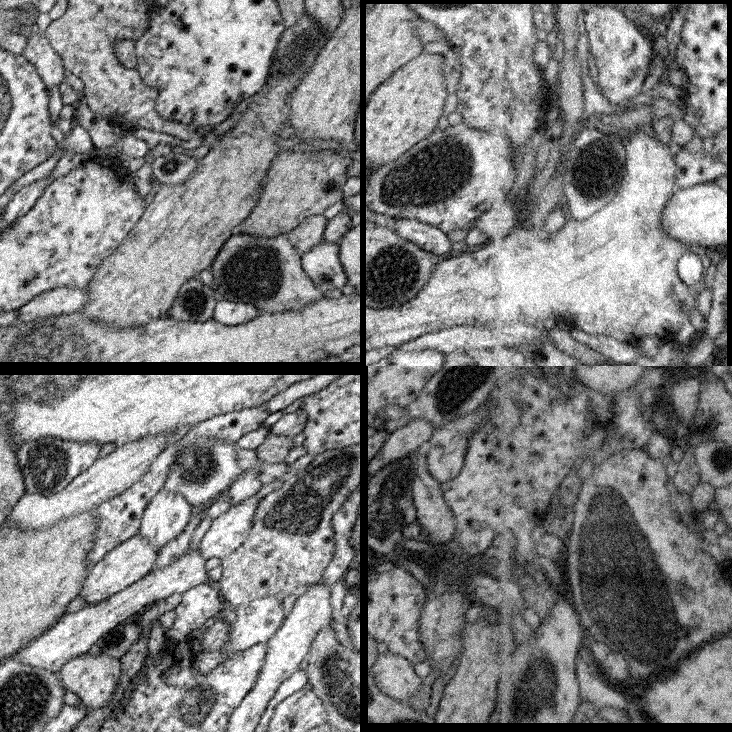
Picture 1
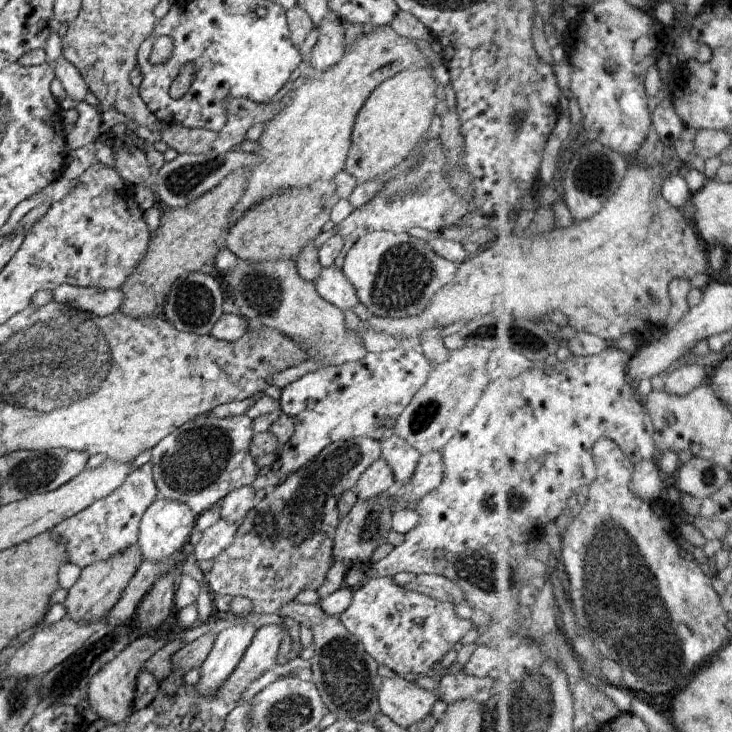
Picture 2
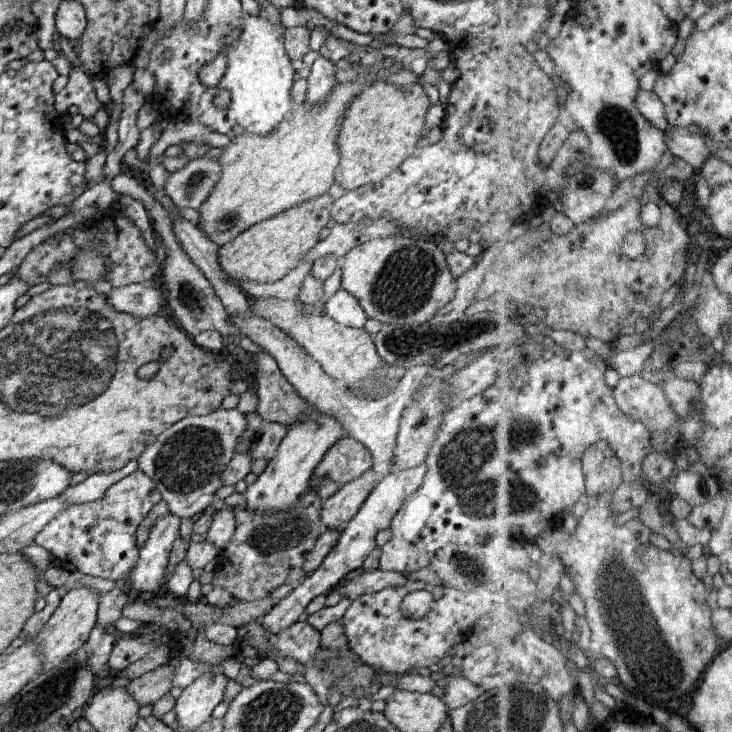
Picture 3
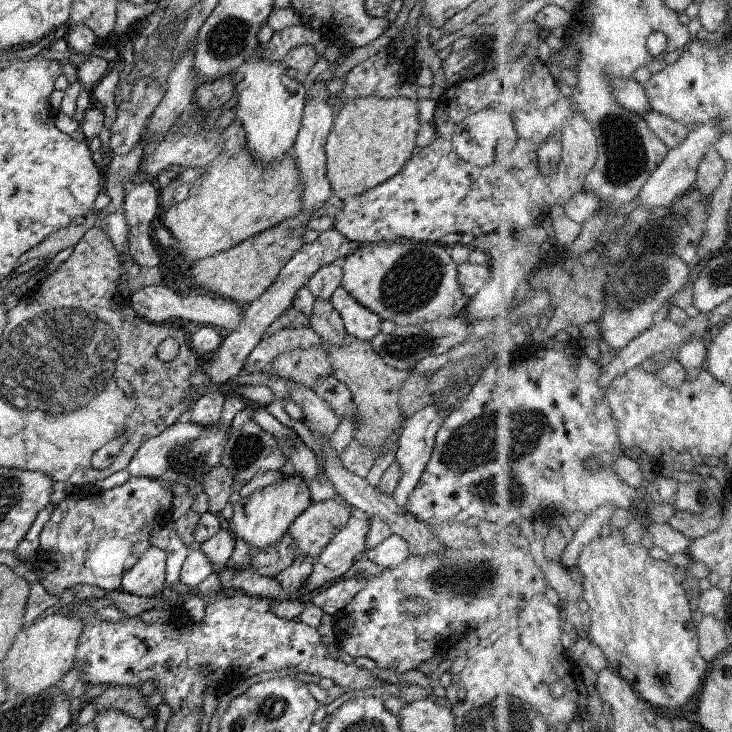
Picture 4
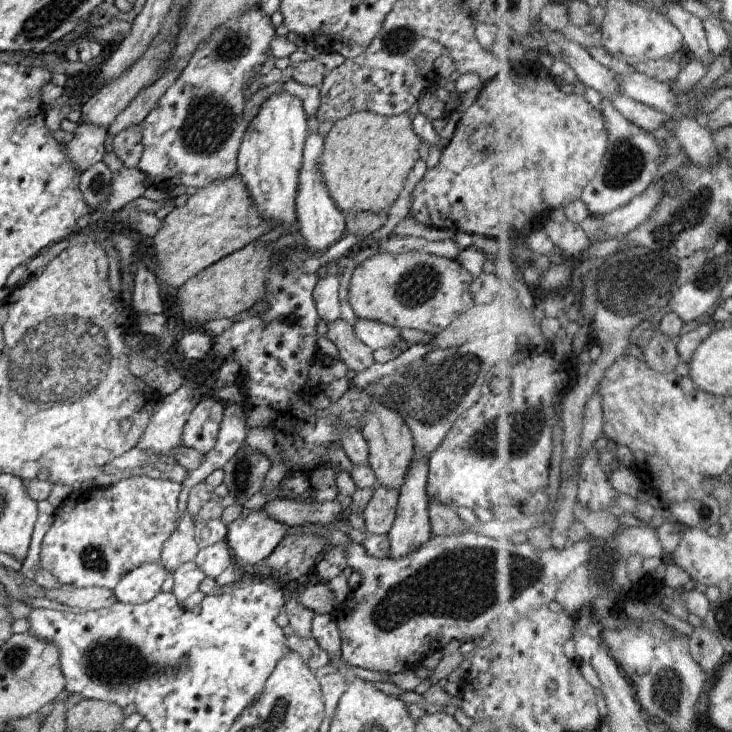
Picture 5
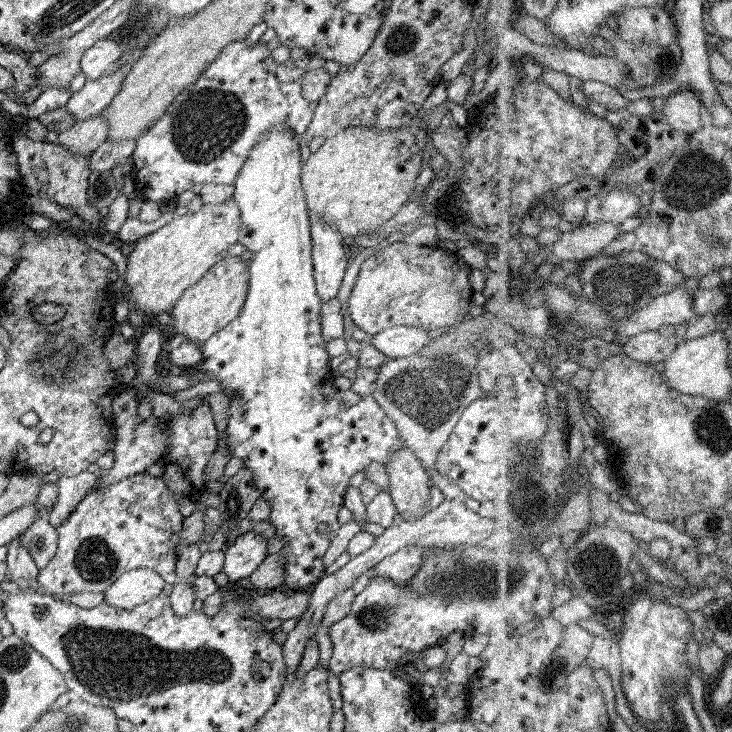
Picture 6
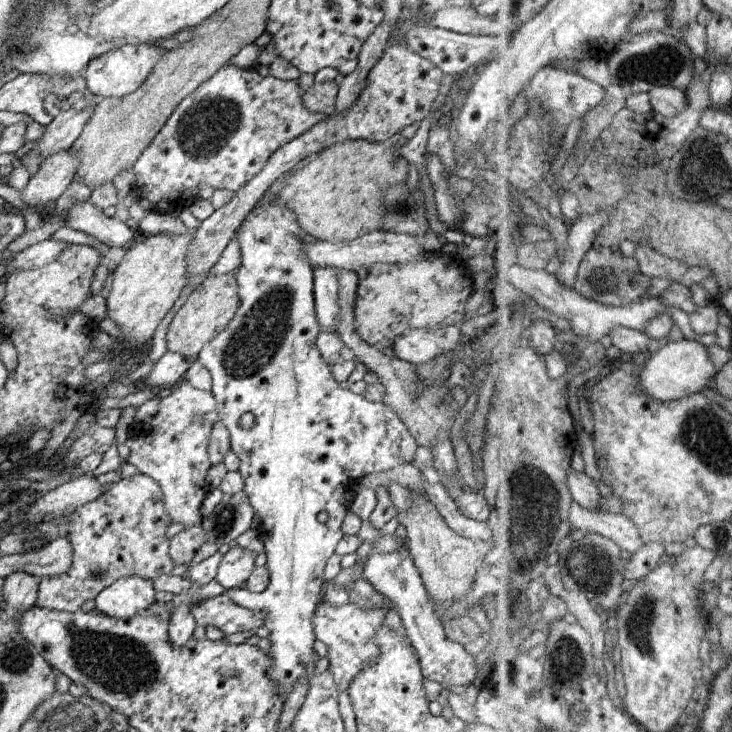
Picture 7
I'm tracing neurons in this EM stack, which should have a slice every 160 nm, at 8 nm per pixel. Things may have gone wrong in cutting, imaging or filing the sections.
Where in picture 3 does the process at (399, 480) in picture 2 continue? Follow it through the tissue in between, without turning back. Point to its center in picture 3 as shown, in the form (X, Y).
(376, 423)

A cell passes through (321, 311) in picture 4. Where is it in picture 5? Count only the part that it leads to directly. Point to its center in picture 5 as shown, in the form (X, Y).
(355, 355)

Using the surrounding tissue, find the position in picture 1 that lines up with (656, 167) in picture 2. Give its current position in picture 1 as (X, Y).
(650, 171)

